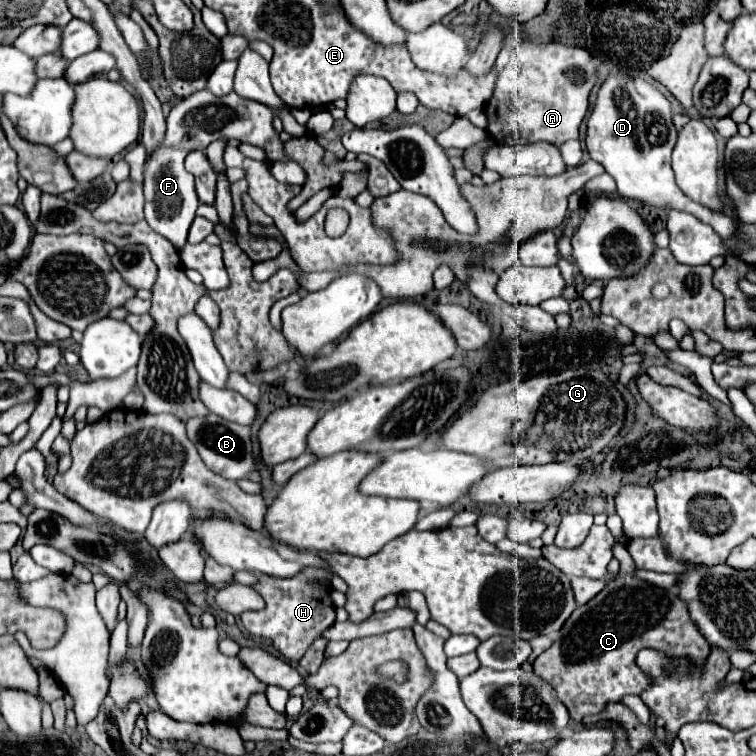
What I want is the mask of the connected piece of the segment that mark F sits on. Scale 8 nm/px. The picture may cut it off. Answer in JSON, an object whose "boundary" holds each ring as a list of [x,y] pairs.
{"boundary":[[[203,89],[181,99],[167,115],[167,131],[159,147],[161,153],[153,153],[145,161],[143,191],[145,191],[145,221],[149,223],[149,227],[161,233],[165,239],[169,239],[177,249],[181,249],[187,243],[187,231],[195,219],[199,199],[195,193],[193,175],[185,171],[183,159],[187,153],[195,149],[207,149],[209,143],[227,137],[227,139],[239,139],[241,143],[263,147],[267,153],[267,161],[287,161],[283,153],[283,143],[275,133],[271,119],[273,119],[271,109],[267,111],[265,105],[247,101],[239,97],[235,91],[223,97],[215,97],[213,93]]]}

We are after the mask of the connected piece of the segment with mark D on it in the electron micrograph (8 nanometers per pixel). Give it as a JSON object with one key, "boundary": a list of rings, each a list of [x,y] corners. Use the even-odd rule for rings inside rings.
{"boundary":[[[609,75],[601,85],[597,103],[587,121],[587,151],[593,161],[615,179],[621,197],[637,199],[657,209],[679,209],[695,215],[699,221],[711,225],[721,239],[731,239],[736,233],[737,221],[729,215],[715,215],[707,207],[691,201],[673,179],[671,151],[677,139],[671,121],[669,101],[647,81],[631,79],[627,75]]]}

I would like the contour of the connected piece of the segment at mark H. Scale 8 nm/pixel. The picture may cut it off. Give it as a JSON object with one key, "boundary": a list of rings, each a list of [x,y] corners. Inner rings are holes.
{"boundary":[[[307,567],[299,575],[291,579],[277,579],[269,575],[261,575],[261,583],[255,585],[255,589],[265,599],[267,607],[263,611],[245,611],[241,615],[243,627],[253,637],[265,637],[271,639],[273,647],[281,651],[285,659],[301,659],[307,651],[307,647],[321,637],[325,629],[329,629],[335,623],[335,607],[329,597],[327,587],[315,587],[309,585],[309,579],[331,579],[329,571]]]}

